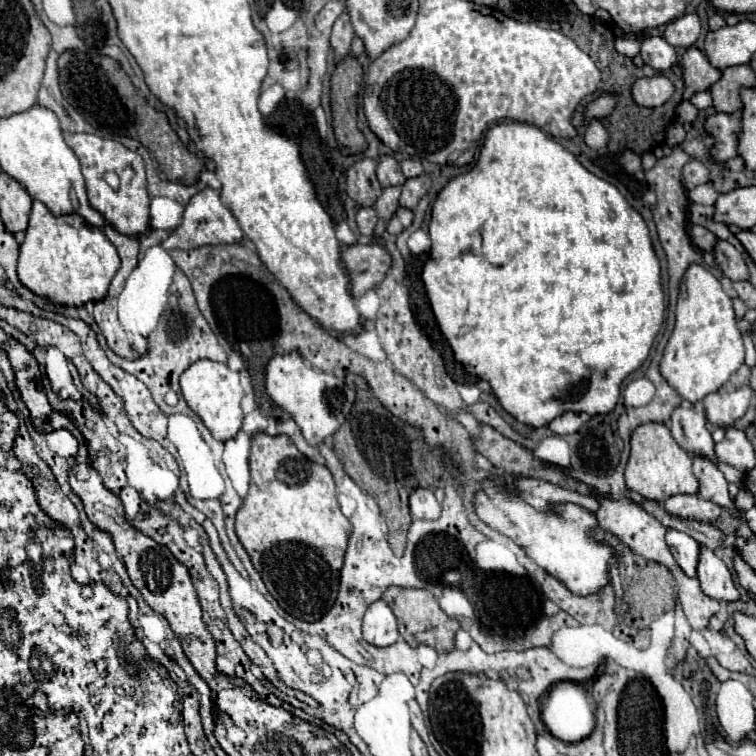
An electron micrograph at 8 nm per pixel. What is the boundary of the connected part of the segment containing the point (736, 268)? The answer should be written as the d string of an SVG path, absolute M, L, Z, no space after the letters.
M720 240L716 244L716 250L714 250L714 256L718 260L718 266L722 268L722 272L730 278L730 280L748 280L750 274L748 274L748 266L742 258L742 254L730 244L730 242L724 242Z

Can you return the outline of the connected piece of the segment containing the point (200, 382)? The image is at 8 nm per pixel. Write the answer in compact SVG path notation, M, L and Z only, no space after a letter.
M196 360L190 364L182 376L180 376L180 388L182 396L188 402L188 406L202 418L202 422L208 426L212 436L216 440L230 440L236 436L236 432L242 426L242 410L240 410L240 400L244 396L244 388L240 382L240 374L230 370L226 364L216 362L216 360Z

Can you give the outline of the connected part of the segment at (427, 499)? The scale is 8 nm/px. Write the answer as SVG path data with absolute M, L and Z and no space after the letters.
M416 488L410 494L410 512L412 518L436 520L440 516L440 502L436 500L436 488Z

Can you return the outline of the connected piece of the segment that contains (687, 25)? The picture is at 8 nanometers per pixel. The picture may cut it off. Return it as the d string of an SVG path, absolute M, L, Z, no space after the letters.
M684 14L672 20L664 30L664 38L672 46L682 46L682 48L690 48L696 42L698 34L700 34L700 20L696 14Z

